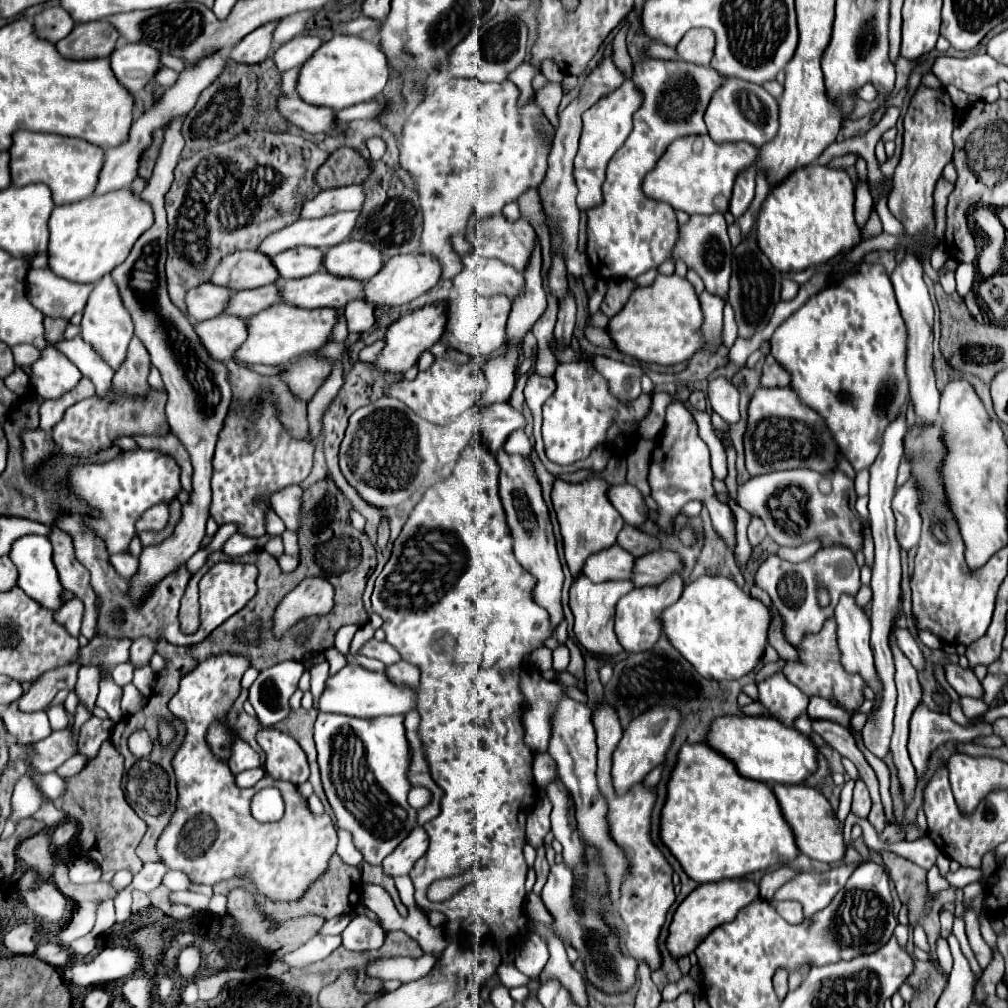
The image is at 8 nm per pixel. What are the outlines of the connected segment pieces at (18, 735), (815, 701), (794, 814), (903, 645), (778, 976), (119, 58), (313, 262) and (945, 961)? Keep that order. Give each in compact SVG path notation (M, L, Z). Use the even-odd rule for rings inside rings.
M17 701L11 703L9 707L1 709L1 719L3 719L7 731L13 735L15 743L19 743L19 745L29 745L29 743L41 741L51 733L45 711L23 713L23 711L19 711Z
M815 696L810 699L807 714L811 719L829 719L838 722L846 729L850 728L850 716L841 708L821 697Z
M773 785L773 793L779 801L781 813L785 821L789 823L793 837L797 841L797 849L811 859L833 863L841 861L845 853L845 843L843 843L843 825L841 821L833 815L833 809L825 795L821 791L807 787L807 785ZM831 811L831 813L829 813Z
M897 627L895 629L895 643L901 649L901 653L905 653L905 657L915 665L915 669L923 669L925 667L923 653L921 653L917 641L913 639L913 635L905 627Z
M785 971L775 973L775 977L773 977L773 987L775 987L779 999L783 999L783 997L787 995L787 973L785 973Z
M127 43L109 55L111 69L117 81L129 91L141 91L159 69L159 51L145 43Z
M297 247L271 257L273 267L277 269L279 277L293 279L293 277L307 277L309 273L317 273L321 269L321 249L313 247Z
M945 939L937 941L937 961L945 973L951 971L951 953L949 953L949 945Z

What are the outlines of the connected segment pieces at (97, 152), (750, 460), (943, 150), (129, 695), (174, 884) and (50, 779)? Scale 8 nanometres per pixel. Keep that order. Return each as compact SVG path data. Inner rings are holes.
M15 131L9 147L11 185L23 187L29 183L45 183L53 193L55 205L67 205L89 197L97 185L97 177L103 165L103 149L75 137Z
M759 387L747 407L747 431L745 443L745 467L749 475L763 475L781 469L807 467L819 473L835 469L837 445L825 425L825 421L809 407L797 401L797 395L789 387Z
M925 85L917 87L905 115L903 153L893 175L895 187L887 199L891 215L903 223L907 235L917 235L925 229L929 233L935 231L933 189L943 173L943 167L953 157L953 139L951 139L951 133L955 129L953 119L955 119L955 107L945 87L937 87L937 89Z
M133 683L125 685L123 687L123 701L121 701L123 713L137 713L143 707L145 707L145 695L141 695Z
M167 871L165 879L161 881L161 885L165 885L169 891L187 891L189 889L189 879L183 873L177 871Z
M37 773L37 783L41 787L41 791L47 793L47 797L51 799L57 799L63 791L65 791L65 781L57 775L57 773Z

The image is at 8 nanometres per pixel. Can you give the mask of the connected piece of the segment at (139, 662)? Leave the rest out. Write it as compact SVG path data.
M137 637L131 645L131 663L139 669L149 665L149 659L155 653L155 641L149 637Z

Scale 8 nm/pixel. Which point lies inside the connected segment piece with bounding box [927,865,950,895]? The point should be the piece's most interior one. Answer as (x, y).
(934, 880)

